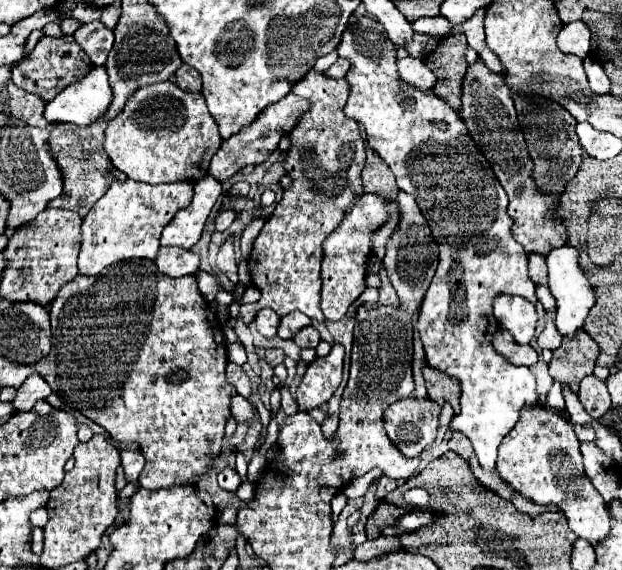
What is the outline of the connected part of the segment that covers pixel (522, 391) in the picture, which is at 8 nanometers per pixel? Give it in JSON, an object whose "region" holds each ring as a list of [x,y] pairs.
{"region":[[[361,18],[357,24],[347,26],[337,52],[339,56],[347,56],[351,60],[351,68],[345,76],[351,84],[345,114],[363,124],[367,144],[393,170],[399,188],[415,198],[429,222],[433,238],[443,246],[441,252],[445,252],[445,248],[451,250],[449,258],[441,254],[441,258],[449,262],[439,262],[435,278],[421,304],[419,334],[425,346],[427,364],[439,372],[445,372],[447,376],[461,380],[461,414],[451,420],[451,428],[461,430],[471,440],[481,468],[493,470],[499,444],[519,422],[523,406],[539,404],[539,396],[535,392],[535,376],[531,370],[527,366],[507,364],[491,342],[495,334],[495,318],[491,310],[495,294],[521,294],[529,302],[537,302],[535,284],[527,272],[527,254],[523,246],[519,246],[511,236],[513,218],[507,214],[507,194],[493,174],[491,164],[469,136],[459,114],[431,90],[407,86],[407,82],[399,78],[397,50],[389,40],[383,24],[373,18]]]}

